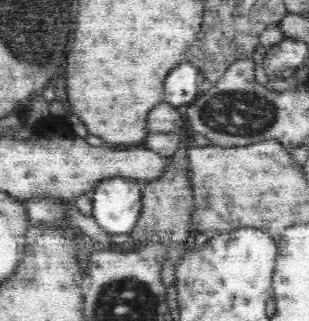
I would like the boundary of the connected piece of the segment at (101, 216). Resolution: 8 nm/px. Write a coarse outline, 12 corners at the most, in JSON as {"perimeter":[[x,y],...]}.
{"perimeter":[[103,178],[91,192],[93,218],[130,233],[146,181]]}

